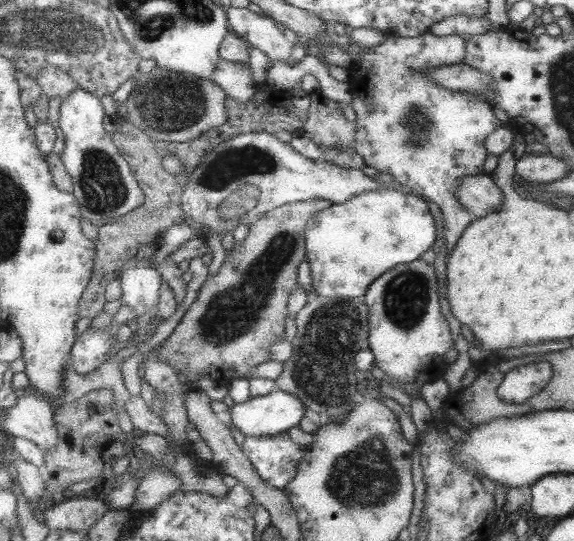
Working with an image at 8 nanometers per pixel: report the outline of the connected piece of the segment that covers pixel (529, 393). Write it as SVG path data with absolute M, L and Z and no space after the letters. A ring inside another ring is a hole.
M547 362L517 366L508 372L497 392L504 402L519 405L541 393L553 376L553 366Z

